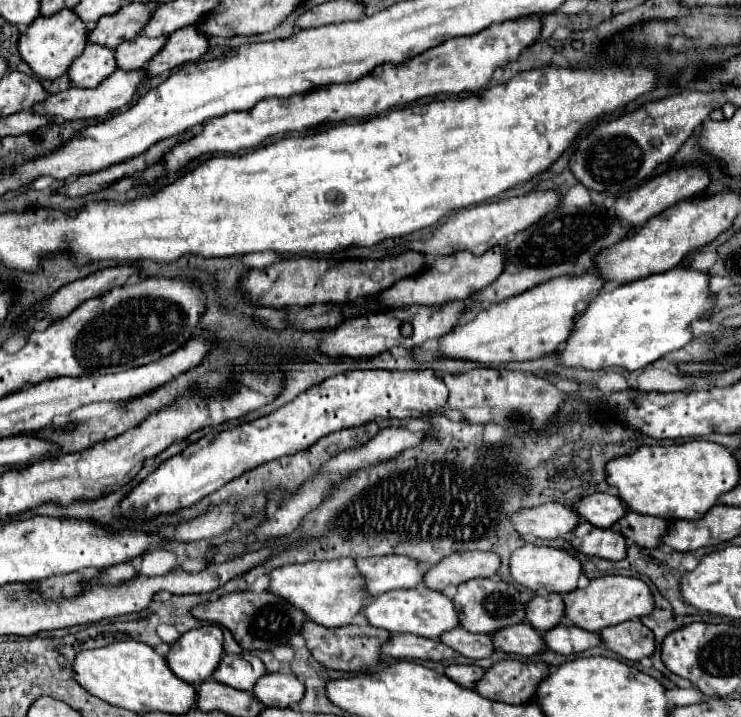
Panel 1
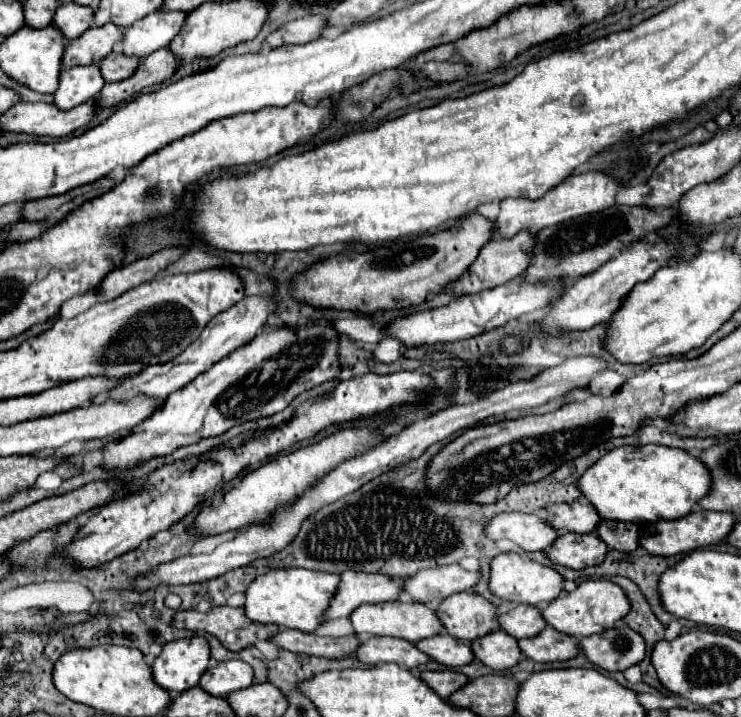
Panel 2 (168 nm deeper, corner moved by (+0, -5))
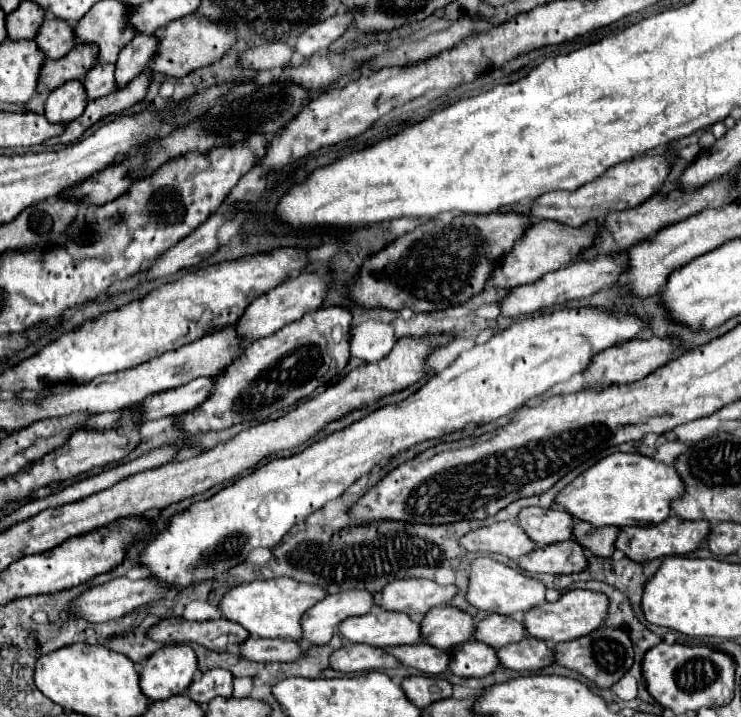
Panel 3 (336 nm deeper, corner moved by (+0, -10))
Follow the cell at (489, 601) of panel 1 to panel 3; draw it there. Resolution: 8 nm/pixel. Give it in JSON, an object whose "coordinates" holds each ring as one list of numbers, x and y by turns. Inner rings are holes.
{"coordinates":[[441,605,433,607,419,625,421,625,421,641,439,647,443,651,451,651,459,643,471,639,475,619,465,611]]}

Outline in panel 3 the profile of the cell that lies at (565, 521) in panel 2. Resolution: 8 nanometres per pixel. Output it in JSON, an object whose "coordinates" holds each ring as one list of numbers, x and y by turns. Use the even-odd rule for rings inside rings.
{"coordinates":[[525,507,521,509,517,523,537,545,551,545,563,539,571,539,573,517,563,509]]}

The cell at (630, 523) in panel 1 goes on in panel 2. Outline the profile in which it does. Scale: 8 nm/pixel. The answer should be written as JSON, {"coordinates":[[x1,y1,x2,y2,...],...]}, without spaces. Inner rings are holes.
{"coordinates":[[603,520,597,528,597,534,613,550,633,552,639,548,639,526,633,522]]}

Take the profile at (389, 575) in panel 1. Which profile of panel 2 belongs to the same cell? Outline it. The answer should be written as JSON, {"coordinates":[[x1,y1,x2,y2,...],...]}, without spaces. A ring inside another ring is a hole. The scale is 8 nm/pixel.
{"coordinates":[[345,570,341,574,341,582,337,594,331,600,331,606,325,614,325,620,351,616,355,608,361,604,377,604,387,600,397,600,403,592,403,580,391,578,385,574,367,574]]}

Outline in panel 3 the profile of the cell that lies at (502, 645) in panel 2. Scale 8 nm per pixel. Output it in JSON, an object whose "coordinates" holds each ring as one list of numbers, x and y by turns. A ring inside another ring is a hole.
{"coordinates":[[475,639,457,645,455,651,451,653,451,661,449,661,449,673,459,675,459,677,485,677,491,671,495,671,497,667,499,667,497,651,493,647,483,645,483,643,475,643]]}

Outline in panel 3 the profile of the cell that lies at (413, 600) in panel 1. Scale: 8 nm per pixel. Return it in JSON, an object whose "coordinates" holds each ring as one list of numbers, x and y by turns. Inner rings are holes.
{"coordinates":[[373,611,359,617,349,617,339,625,339,637,351,643,373,647,413,645,419,641,419,623,403,613]]}

